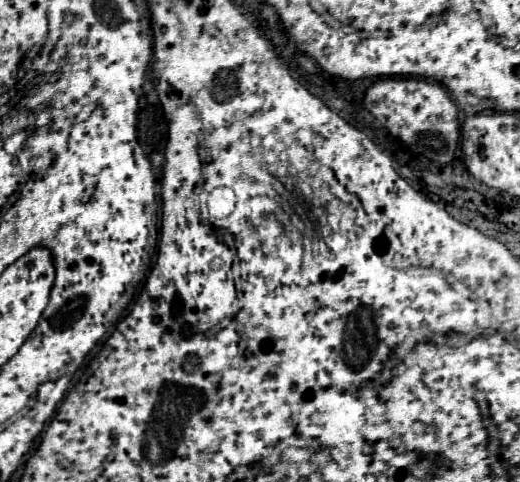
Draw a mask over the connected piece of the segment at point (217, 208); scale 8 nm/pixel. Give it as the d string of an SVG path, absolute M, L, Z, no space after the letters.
M218 187L209 195L207 205L209 213L214 218L229 215L235 207L235 195L232 190Z

